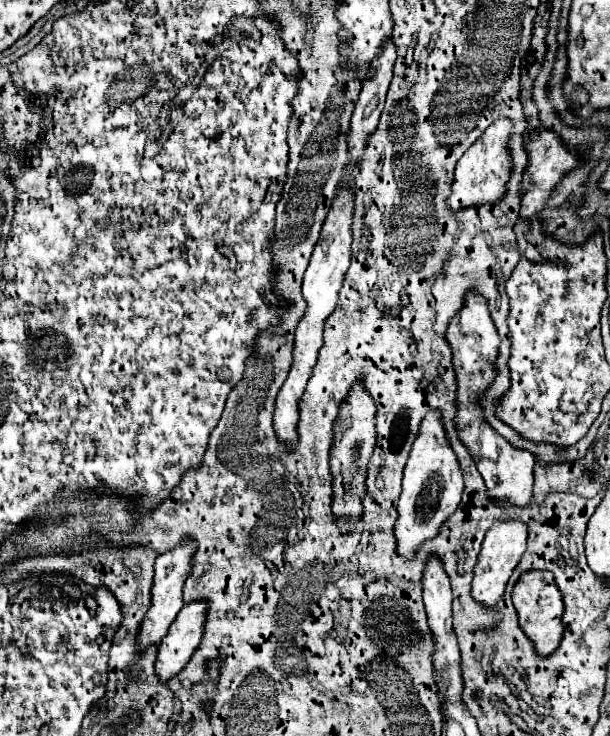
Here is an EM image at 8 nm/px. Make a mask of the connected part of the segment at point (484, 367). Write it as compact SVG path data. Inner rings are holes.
M467 291L465 303L461 311L449 321L449 327L445 331L445 339L451 345L453 353L453 367L457 377L457 421L459 421L459 437L469 447L469 453L485 481L487 495L493 501L515 505L515 507L527 507L533 497L533 465L535 459L529 451L513 449L491 425L483 419L483 409L478 402L479 391L487 389L493 381L493 363L497 357L499 347L499 335L491 321L487 299L479 293ZM491 465L491 467L485 467ZM489 471L489 475L485 475Z

